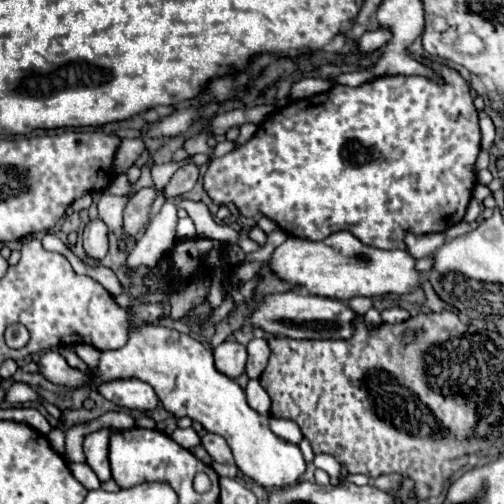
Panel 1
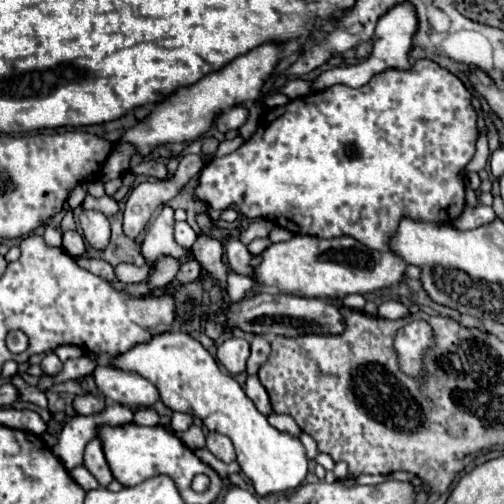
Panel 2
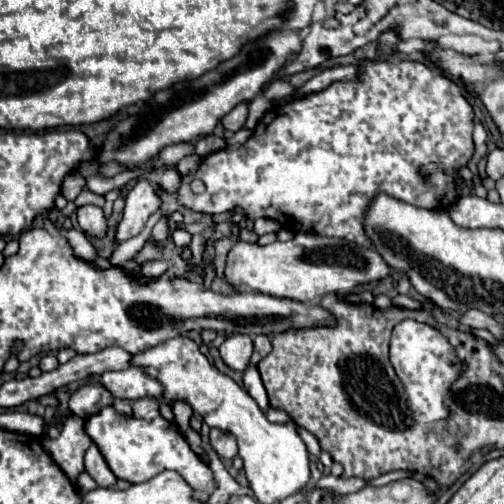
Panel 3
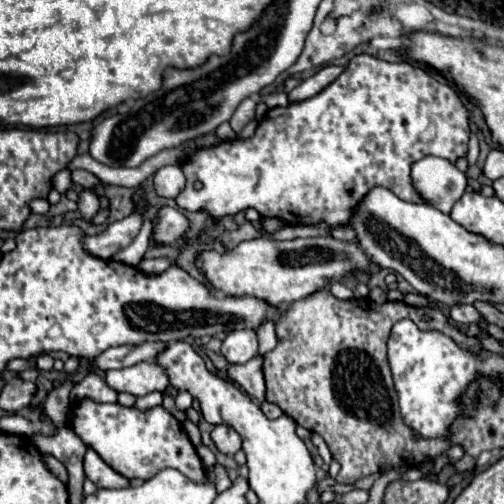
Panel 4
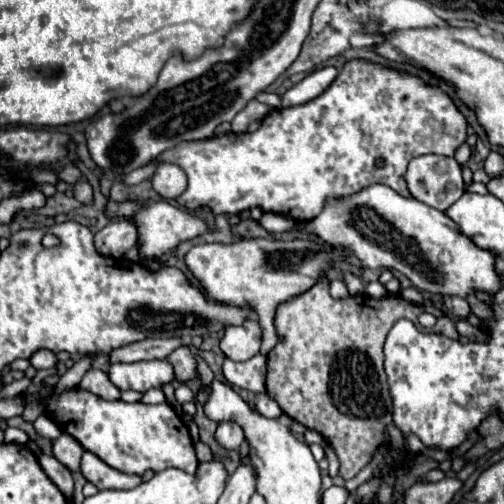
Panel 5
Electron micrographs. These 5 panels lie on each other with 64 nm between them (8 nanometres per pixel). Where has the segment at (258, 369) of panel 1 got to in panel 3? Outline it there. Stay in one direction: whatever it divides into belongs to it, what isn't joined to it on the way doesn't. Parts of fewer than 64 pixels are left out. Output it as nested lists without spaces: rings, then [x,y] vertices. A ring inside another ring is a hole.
[[[256,336],[256,338],[254,338],[254,354],[252,354],[250,364],[258,364],[270,350],[272,350],[270,338],[268,338],[268,336]]]

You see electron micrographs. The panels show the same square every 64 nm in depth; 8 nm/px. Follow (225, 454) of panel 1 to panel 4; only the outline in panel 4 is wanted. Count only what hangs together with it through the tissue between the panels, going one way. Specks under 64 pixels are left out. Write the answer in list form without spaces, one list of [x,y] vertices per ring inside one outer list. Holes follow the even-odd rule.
[[[216,426],[212,430],[212,440],[214,440],[214,444],[218,446],[220,452],[230,454],[230,456],[234,456],[242,446],[240,434],[230,426]]]

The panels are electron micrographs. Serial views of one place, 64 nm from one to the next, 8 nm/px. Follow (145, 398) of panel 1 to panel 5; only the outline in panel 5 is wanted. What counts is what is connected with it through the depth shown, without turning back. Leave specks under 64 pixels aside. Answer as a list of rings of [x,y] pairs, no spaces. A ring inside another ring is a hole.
[[[140,360],[140,362],[114,362],[108,370],[110,380],[120,390],[146,392],[160,388],[174,380],[174,368],[168,360]]]

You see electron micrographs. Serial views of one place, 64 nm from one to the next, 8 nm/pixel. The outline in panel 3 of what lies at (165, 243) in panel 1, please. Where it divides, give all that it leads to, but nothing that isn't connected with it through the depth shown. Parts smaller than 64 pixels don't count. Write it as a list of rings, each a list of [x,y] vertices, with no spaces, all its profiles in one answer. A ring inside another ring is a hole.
[[[162,218],[162,220],[156,222],[156,226],[154,226],[154,230],[152,230],[152,238],[154,238],[156,242],[170,238],[170,230],[168,230],[168,220],[166,220],[166,218]]]

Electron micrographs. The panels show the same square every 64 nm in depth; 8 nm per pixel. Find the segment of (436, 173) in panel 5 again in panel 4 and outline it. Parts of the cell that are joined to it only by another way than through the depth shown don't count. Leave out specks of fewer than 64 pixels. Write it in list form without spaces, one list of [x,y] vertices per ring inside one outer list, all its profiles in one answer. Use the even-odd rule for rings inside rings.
[[[424,156],[412,164],[410,178],[420,198],[444,214],[466,192],[466,174],[456,164],[438,156]]]

